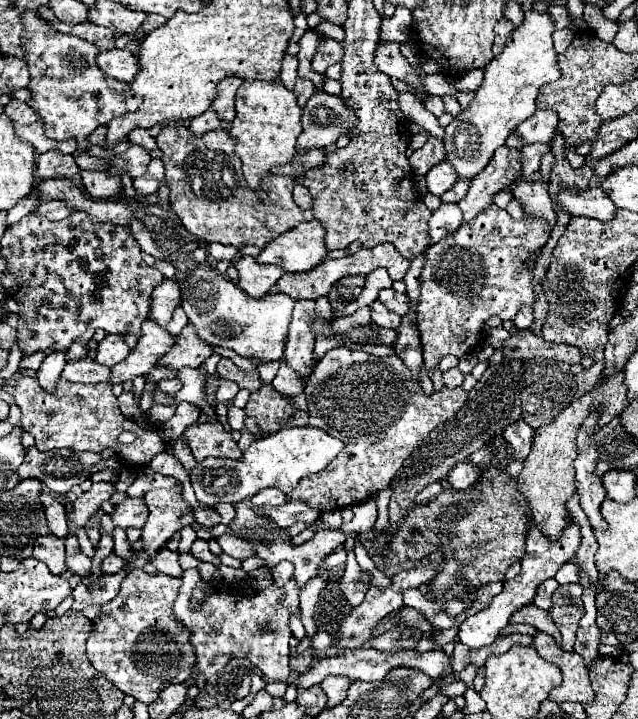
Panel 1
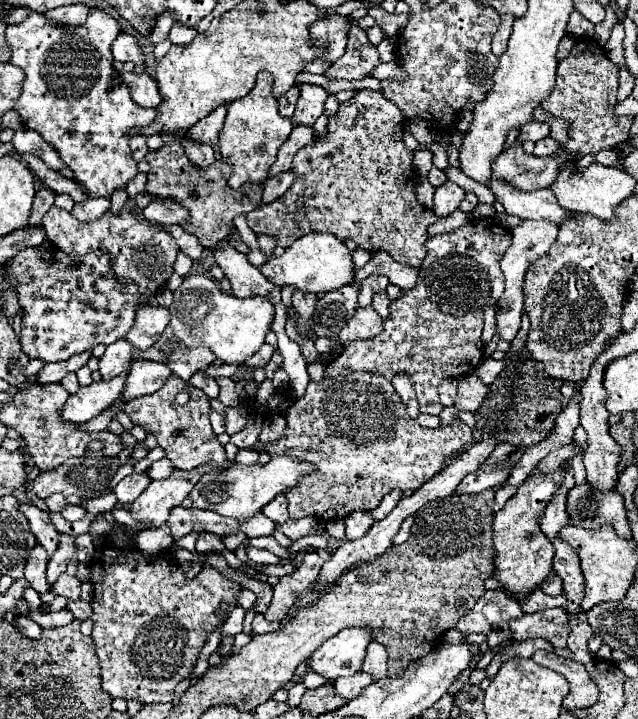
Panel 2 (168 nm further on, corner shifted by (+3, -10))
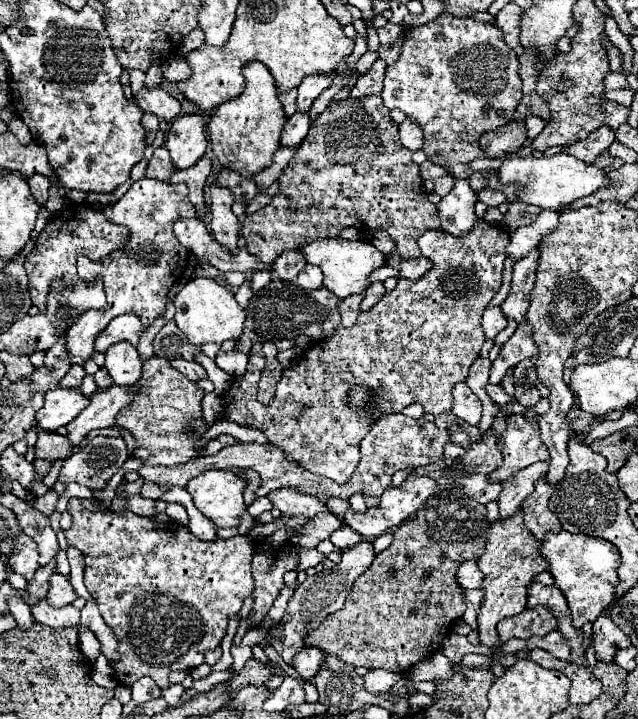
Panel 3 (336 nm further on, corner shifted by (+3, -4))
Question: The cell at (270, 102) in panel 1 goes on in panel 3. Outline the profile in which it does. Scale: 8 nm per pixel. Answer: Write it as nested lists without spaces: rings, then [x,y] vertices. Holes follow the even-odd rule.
[[[250,62],[242,68],[246,88],[240,96],[216,106],[206,124],[206,134],[212,144],[212,152],[222,166],[240,172],[242,176],[254,176],[272,164],[274,152],[280,148],[280,130],[284,128],[284,114],[278,100],[276,84],[270,70],[262,62]]]

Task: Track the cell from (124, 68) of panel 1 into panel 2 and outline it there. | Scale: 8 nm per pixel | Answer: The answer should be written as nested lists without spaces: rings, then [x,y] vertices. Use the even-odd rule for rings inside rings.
[[[118,72],[122,84],[130,88],[130,96],[136,104],[144,108],[156,108],[160,102],[160,94],[156,82],[146,72]]]

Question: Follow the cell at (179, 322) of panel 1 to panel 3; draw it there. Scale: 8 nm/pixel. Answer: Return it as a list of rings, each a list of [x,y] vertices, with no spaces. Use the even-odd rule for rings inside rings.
[[[168,322],[154,338],[154,352],[166,360],[194,360],[194,354],[200,354],[200,346],[190,344],[184,332],[180,332],[174,322]]]

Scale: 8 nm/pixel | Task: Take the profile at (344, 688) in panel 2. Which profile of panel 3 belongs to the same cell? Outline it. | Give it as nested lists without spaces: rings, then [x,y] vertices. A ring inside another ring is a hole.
[[[378,668],[378,670],[370,670],[370,672],[364,676],[364,686],[366,686],[366,690],[370,690],[372,694],[384,694],[384,692],[390,692],[392,686],[398,684],[402,678],[406,678],[406,674]]]

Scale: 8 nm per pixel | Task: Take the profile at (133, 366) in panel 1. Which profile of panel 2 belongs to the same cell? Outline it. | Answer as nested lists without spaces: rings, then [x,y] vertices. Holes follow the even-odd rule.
[[[128,374],[116,376],[108,382],[98,380],[98,382],[92,382],[90,386],[82,386],[76,394],[68,398],[62,410],[64,420],[80,424],[80,422],[88,422],[90,418],[98,416],[102,410],[106,410],[112,402],[116,402],[122,396],[126,378]]]

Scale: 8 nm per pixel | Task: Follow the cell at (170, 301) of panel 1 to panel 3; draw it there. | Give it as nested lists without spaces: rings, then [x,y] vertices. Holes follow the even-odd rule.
[[[124,314],[120,318],[114,318],[98,336],[94,342],[94,352],[106,352],[112,344],[116,342],[130,342],[134,346],[138,346],[138,338],[144,332],[142,324],[136,322],[136,318],[132,318],[132,314]]]

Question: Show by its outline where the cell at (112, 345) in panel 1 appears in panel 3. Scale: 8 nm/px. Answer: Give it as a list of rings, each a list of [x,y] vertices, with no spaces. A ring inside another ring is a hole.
[[[118,342],[106,354],[106,370],[118,386],[134,386],[142,374],[142,360],[128,342]]]

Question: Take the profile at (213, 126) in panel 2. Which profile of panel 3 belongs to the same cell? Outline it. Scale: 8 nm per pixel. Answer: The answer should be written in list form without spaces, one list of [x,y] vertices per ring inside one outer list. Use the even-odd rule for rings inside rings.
[[[198,114],[180,116],[176,122],[170,124],[164,146],[170,152],[176,170],[186,170],[194,166],[206,154],[208,140],[204,126],[206,118]]]

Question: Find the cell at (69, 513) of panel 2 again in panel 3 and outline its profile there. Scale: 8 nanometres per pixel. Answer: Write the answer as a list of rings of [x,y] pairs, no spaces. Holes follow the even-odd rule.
[[[48,490],[44,496],[38,496],[34,500],[34,506],[44,514],[44,516],[52,516],[54,508],[56,508],[56,502],[58,502],[58,494],[54,490]]]

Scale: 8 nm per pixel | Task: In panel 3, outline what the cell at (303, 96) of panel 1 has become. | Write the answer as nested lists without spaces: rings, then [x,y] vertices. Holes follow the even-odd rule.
[[[290,90],[290,92],[282,92],[278,94],[282,106],[284,106],[284,116],[290,118],[294,112],[296,112],[296,90]]]

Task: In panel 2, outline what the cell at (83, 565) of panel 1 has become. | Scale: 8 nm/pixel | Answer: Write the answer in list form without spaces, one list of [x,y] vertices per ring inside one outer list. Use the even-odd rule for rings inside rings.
[[[60,574],[52,586],[52,592],[58,596],[66,596],[70,600],[78,600],[80,598],[80,586],[82,586],[82,582],[76,576]]]

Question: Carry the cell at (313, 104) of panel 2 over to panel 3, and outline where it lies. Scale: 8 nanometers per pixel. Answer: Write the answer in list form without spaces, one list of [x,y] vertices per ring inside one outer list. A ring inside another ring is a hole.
[[[294,114],[284,124],[284,130],[282,130],[282,136],[280,136],[280,146],[298,148],[302,144],[302,140],[306,138],[308,128],[310,128],[308,114]]]

